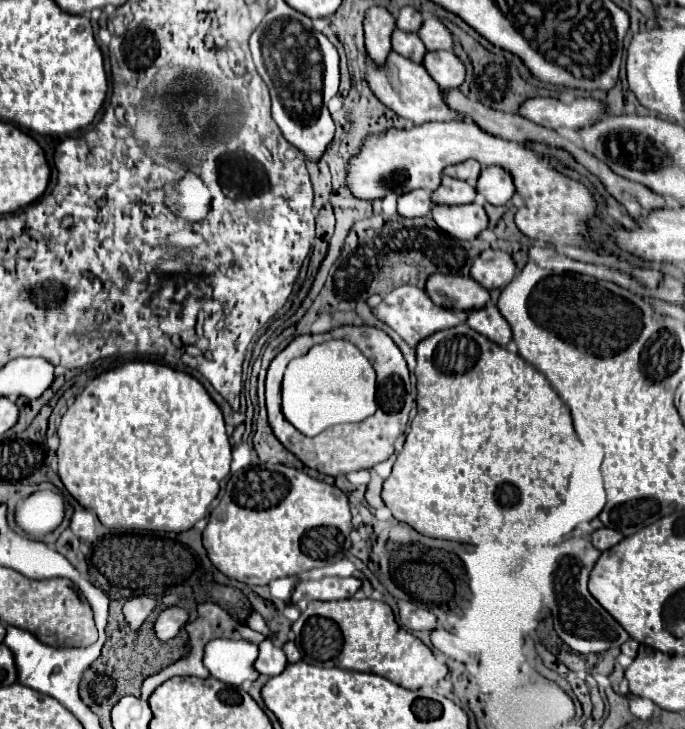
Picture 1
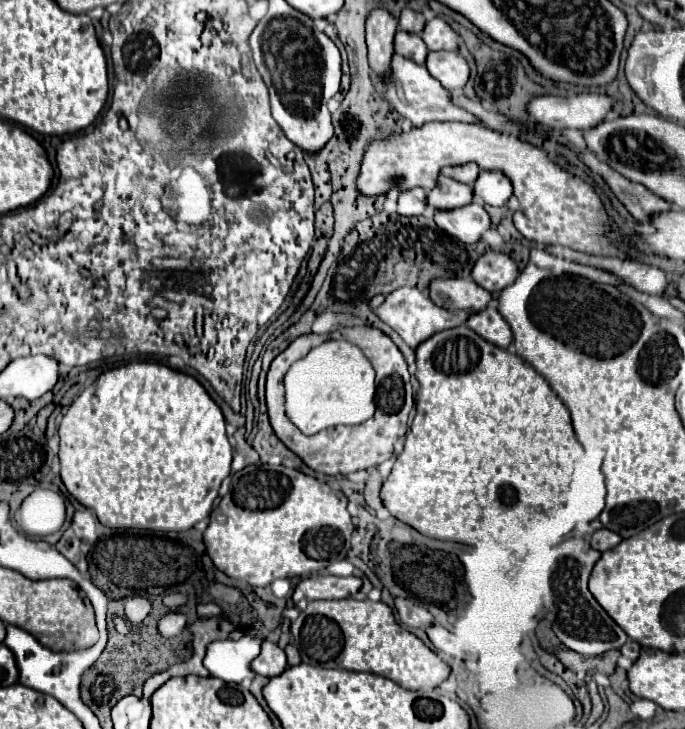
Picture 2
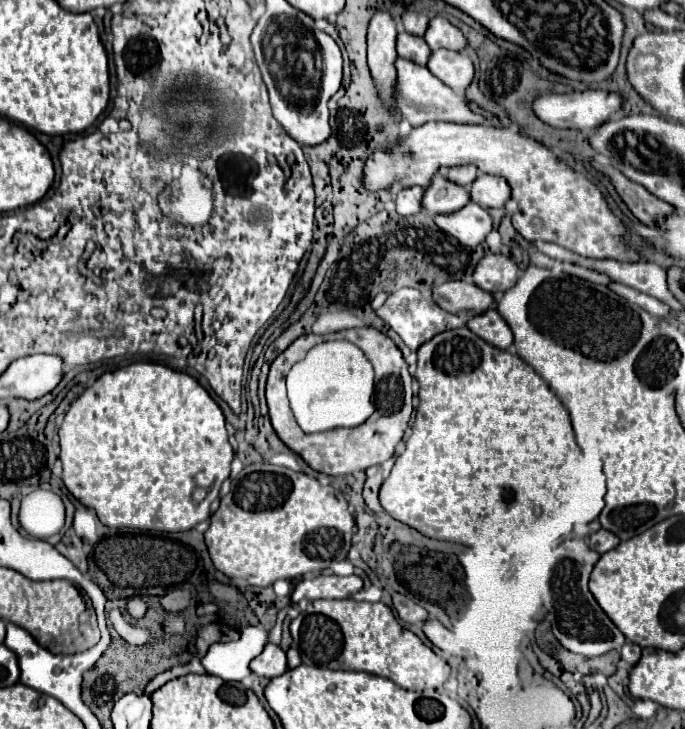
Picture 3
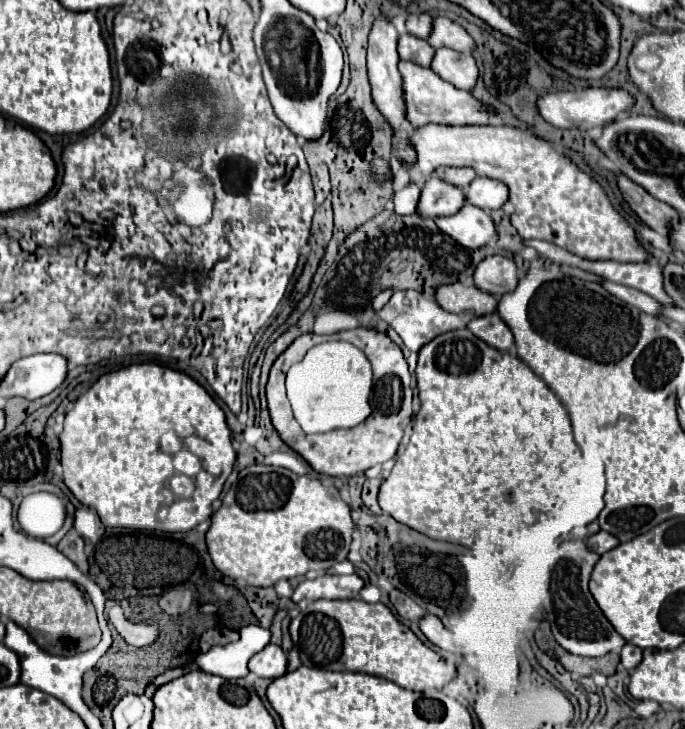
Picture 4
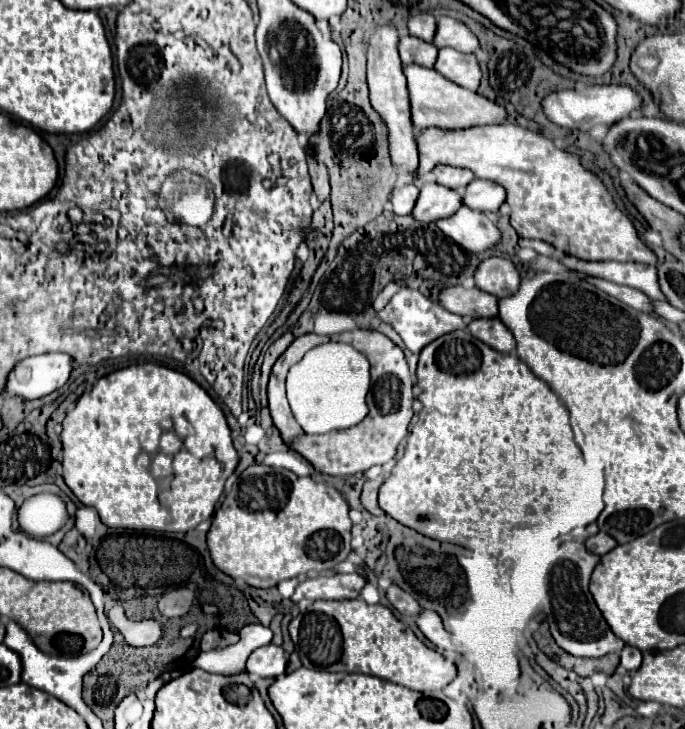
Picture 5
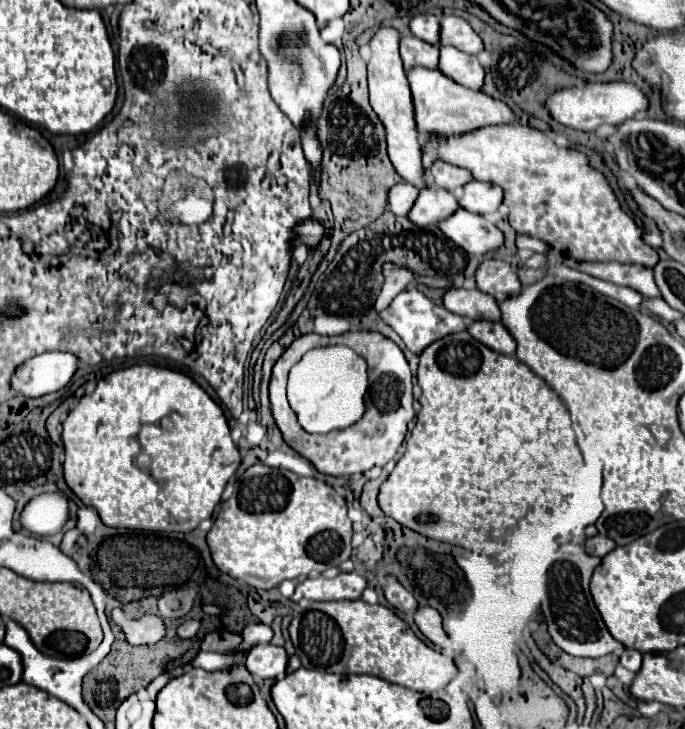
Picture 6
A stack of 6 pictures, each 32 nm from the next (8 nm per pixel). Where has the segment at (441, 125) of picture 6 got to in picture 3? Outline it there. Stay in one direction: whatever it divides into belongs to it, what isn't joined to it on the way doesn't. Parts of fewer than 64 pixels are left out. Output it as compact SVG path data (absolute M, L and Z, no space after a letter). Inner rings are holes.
M398 58L396 60L398 76L400 76L400 88L396 102L400 104L402 116L416 128L426 122L454 122L454 124L484 124L486 118L482 114L476 114L470 110L470 100L466 94L452 92L448 84L442 84L426 66L412 64L410 60Z

